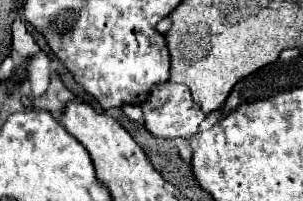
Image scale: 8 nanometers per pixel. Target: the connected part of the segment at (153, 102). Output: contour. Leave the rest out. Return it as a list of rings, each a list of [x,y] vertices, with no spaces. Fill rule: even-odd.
[[[159,85],[151,91],[147,103],[141,105],[145,127],[163,139],[191,137],[199,131],[199,125],[205,121],[205,113],[199,109],[199,103],[193,101],[187,85]]]

